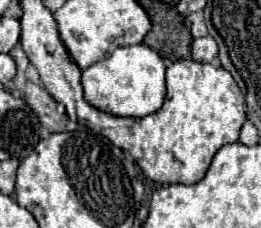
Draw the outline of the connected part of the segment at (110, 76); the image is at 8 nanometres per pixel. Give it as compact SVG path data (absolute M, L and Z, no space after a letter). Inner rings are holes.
M145 44L115 48L109 58L81 72L81 86L85 100L97 110L111 116L143 118L157 112L165 100L165 64L161 56Z

